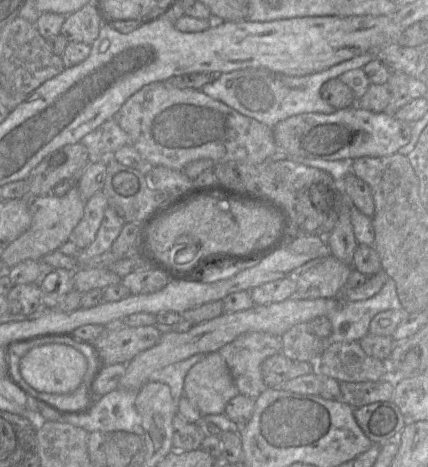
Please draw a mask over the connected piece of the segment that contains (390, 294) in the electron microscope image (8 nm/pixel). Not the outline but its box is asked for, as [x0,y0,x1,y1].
[324,278,401,349]

